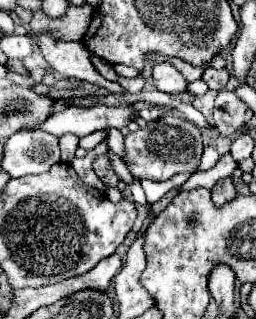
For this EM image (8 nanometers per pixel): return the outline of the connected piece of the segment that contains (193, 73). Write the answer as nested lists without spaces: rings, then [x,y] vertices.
[[[162,56],[162,61],[164,60],[168,60],[170,63],[172,63],[190,83],[201,78],[203,72],[205,71],[203,67],[191,66],[187,62],[177,57]]]

